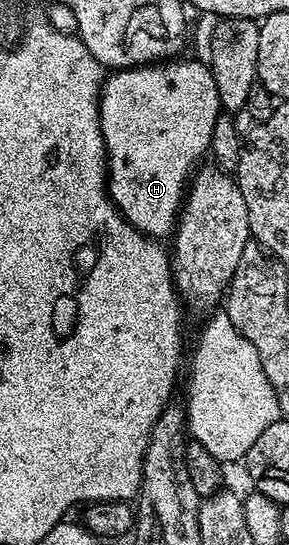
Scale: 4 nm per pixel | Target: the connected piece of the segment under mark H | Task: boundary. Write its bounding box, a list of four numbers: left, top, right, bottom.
[98,60,223,240]

